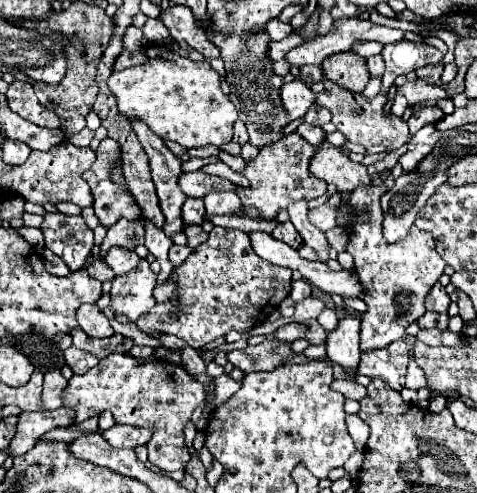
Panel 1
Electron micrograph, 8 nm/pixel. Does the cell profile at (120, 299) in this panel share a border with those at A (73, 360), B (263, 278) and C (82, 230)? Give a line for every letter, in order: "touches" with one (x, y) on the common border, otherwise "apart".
A: apart
B: touches (146, 311)
C: apart

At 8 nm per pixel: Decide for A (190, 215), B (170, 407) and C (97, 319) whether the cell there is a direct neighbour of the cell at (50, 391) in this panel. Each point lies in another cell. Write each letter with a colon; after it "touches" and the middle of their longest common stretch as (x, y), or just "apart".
A: apart
B: touches (62, 393)
C: apart

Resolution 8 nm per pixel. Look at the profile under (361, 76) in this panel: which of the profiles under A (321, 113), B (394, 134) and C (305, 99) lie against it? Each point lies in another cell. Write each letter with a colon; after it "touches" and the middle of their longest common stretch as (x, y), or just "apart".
A: apart
B: touches (342, 86)
C: apart

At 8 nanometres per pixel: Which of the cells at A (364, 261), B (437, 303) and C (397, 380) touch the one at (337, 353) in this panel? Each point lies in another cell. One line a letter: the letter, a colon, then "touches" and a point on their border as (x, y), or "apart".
A: touches (359, 333)
B: apart
C: touches (358, 363)

